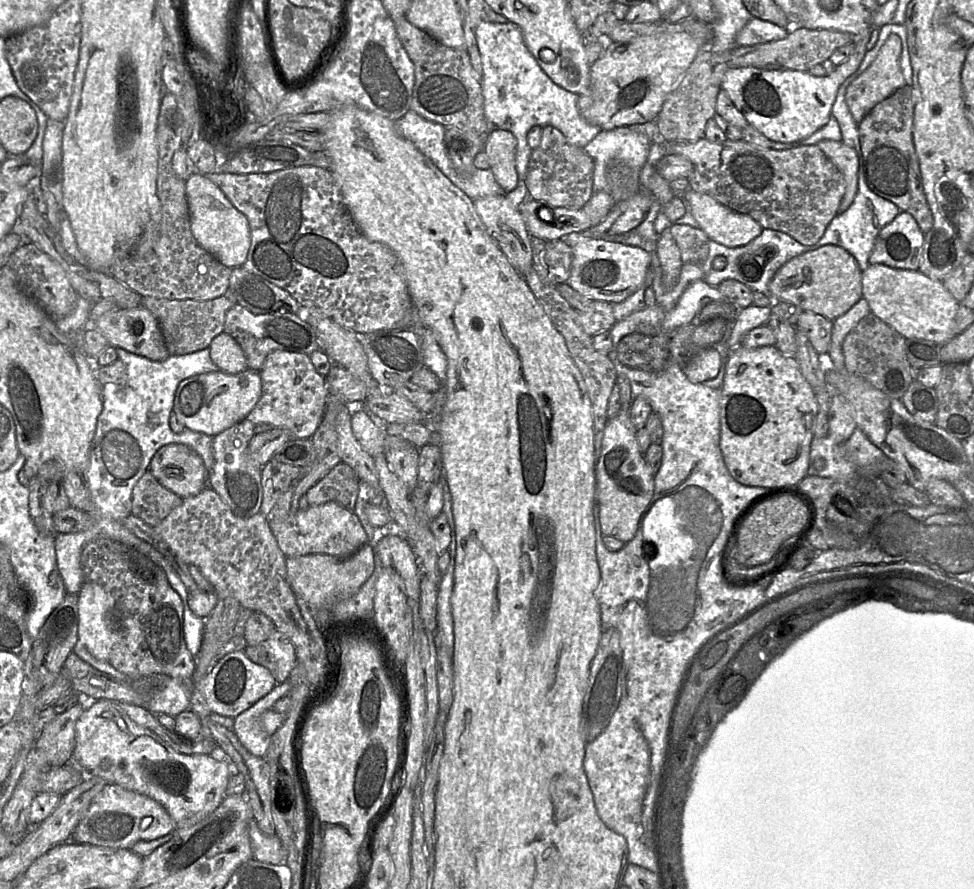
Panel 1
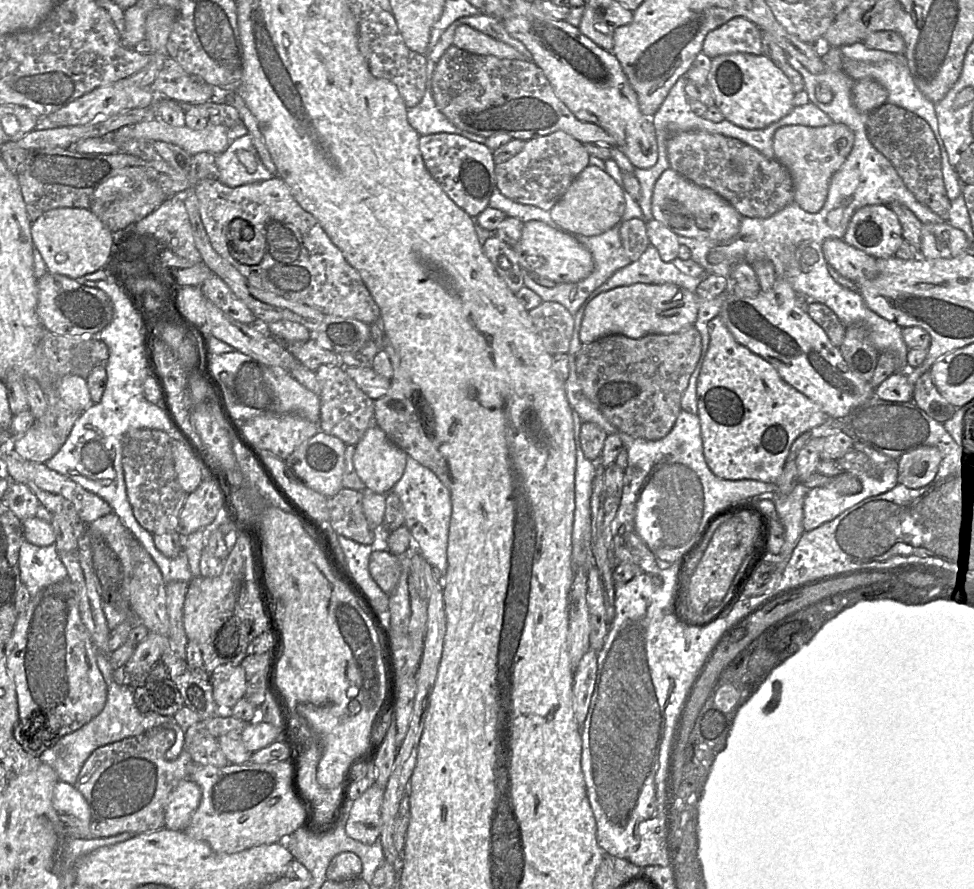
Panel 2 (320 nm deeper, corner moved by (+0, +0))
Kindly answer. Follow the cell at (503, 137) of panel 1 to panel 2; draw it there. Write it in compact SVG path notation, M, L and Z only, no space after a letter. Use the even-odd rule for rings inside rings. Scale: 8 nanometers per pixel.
M542 221L524 222L520 240L512 246L521 268L537 272L556 283L575 283L588 277L594 269L592 254L575 237Z

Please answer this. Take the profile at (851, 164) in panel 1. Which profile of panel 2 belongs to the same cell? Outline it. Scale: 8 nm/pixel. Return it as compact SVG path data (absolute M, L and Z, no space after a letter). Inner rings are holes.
M833 122L822 127L787 125L777 129L773 137L774 158L791 174L795 203L807 212L819 212L826 202L832 176L845 162L853 145L854 133L845 124Z

